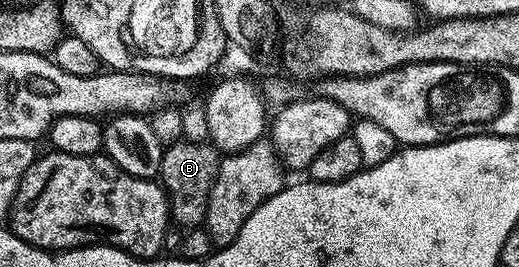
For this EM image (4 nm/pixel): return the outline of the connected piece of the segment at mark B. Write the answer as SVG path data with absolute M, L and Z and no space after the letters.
M180 139L166 146L161 159L159 177L167 190L169 217L179 227L199 227L206 222L207 204L213 183L217 179L221 154L207 141Z

